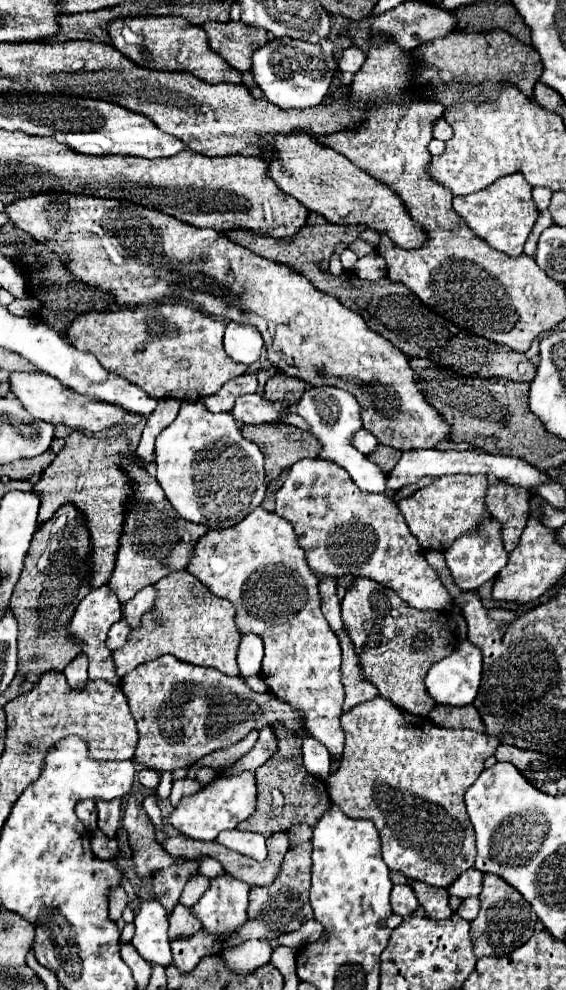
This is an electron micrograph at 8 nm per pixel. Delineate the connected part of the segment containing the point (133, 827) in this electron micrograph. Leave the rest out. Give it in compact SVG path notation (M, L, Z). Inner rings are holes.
M138 792L129 796L123 814L123 828L129 834L133 872L143 880L153 876L161 868L173 866L175 858L171 858L165 852L165 848L155 840L155 826L151 818L145 814L141 800L143 797Z

